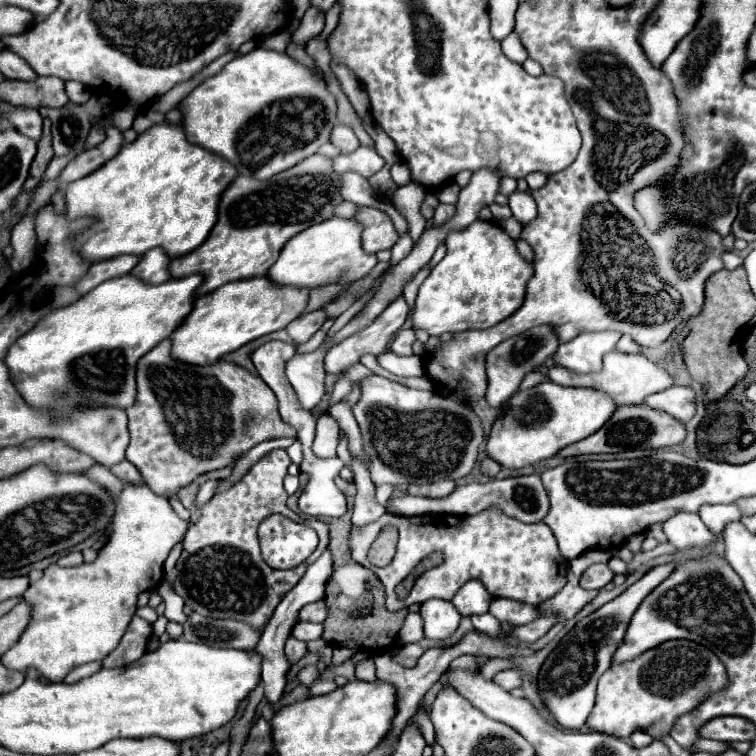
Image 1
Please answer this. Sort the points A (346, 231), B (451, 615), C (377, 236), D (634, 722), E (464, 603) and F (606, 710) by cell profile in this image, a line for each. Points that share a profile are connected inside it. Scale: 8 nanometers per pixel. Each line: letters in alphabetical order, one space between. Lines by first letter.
A
B
C
D F
E

